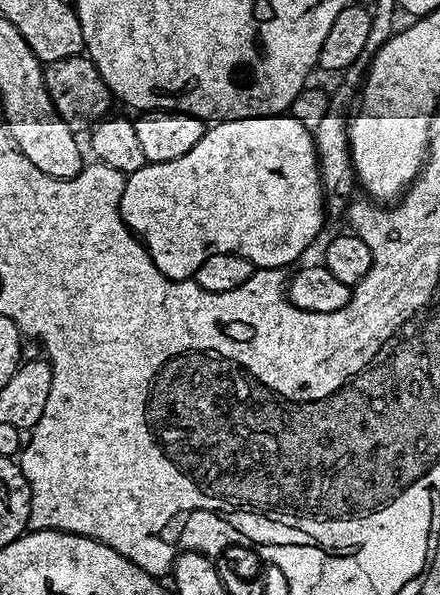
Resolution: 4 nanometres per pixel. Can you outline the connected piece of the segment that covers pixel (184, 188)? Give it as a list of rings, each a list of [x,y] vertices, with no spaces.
[[[278,115],[275,117],[248,117],[247,119],[231,119],[217,121],[205,130],[203,139],[187,151],[187,155],[179,155],[179,159],[170,161],[154,161],[147,163],[139,171],[128,174],[125,178],[123,195],[121,196],[121,217],[125,226],[135,234],[149,253],[157,270],[172,281],[183,281],[192,278],[197,268],[211,255],[230,253],[243,255],[257,269],[285,269],[292,261],[297,261],[305,253],[305,248],[321,233],[327,224],[325,215],[325,195],[321,192],[321,176],[317,170],[317,148],[313,142],[313,134],[307,126],[299,123],[294,117]]]

